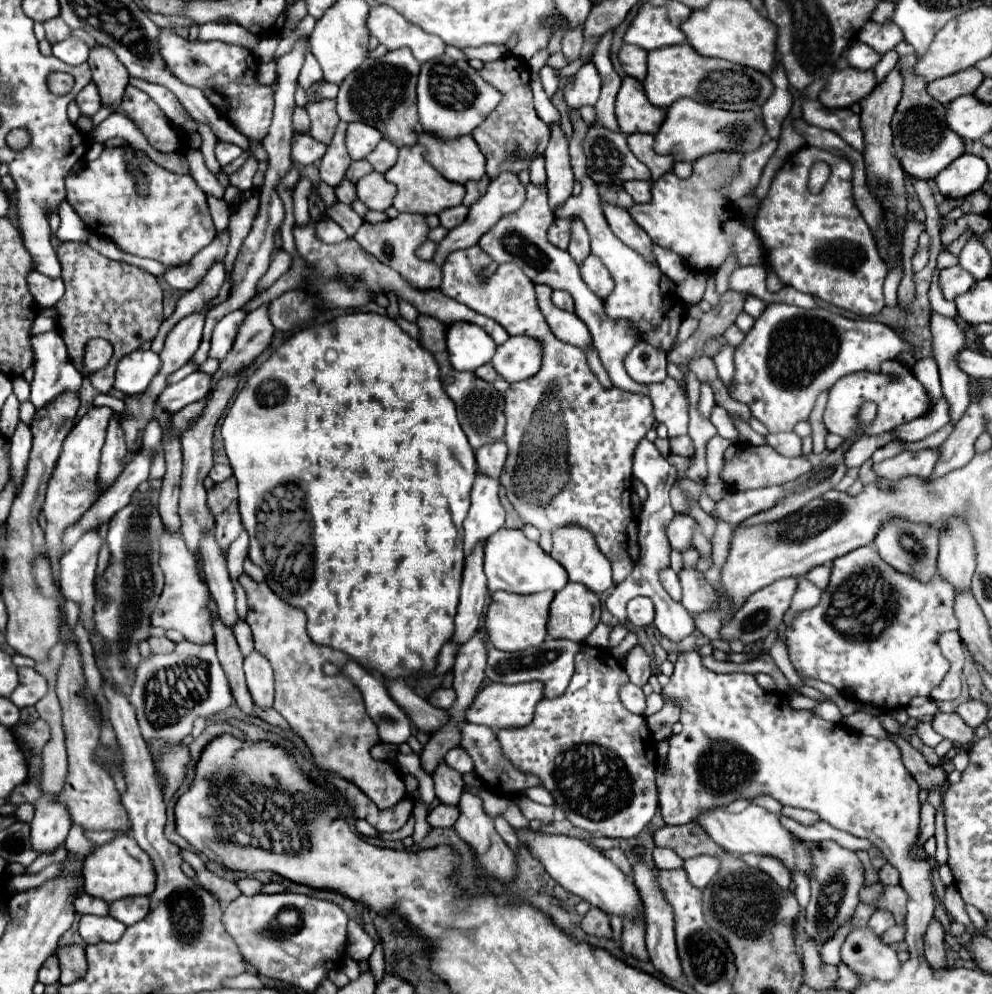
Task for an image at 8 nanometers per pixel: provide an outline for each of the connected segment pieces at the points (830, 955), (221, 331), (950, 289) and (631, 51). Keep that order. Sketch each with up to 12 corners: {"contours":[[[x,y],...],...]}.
{"contours":[[[847,924],[833,940],[821,946],[825,964],[839,964],[839,948],[851,926]],[[235,310],[217,322],[211,358],[223,360],[247,314]],[[961,266],[941,270],[945,300],[967,292],[975,278]],[[625,44],[617,54],[627,76],[643,80],[647,52]]]}

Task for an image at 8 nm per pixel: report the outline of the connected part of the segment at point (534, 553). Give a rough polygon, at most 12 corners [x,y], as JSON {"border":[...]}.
{"border":[[521,530],[485,542],[491,594],[559,592],[565,568]]}

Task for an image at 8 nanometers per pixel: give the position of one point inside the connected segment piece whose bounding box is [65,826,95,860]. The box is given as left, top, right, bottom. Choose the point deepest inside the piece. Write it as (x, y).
(76, 842)

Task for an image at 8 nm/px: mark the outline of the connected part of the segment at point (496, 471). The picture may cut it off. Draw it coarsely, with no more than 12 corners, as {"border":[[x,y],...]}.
{"border":[[485,444],[475,452],[477,468],[499,478],[507,446]]}

